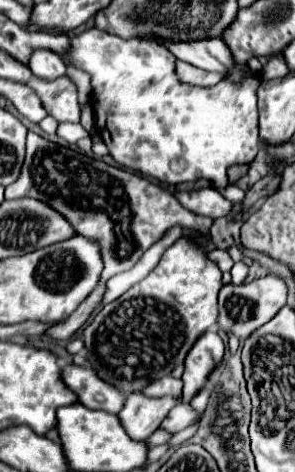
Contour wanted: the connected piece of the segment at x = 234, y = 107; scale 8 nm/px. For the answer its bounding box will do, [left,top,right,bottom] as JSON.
[70,28,260,189]

